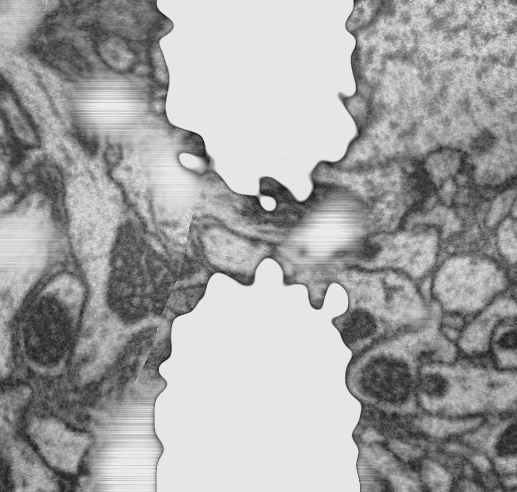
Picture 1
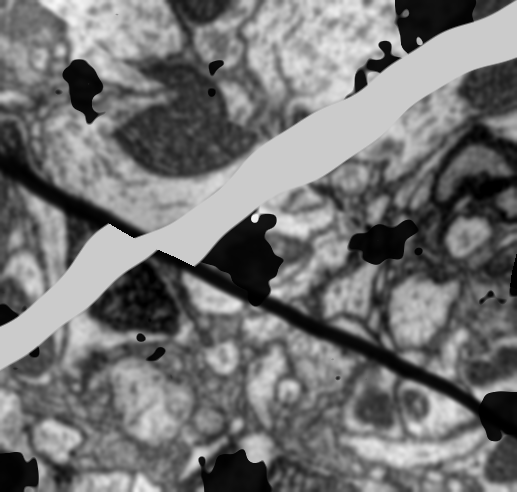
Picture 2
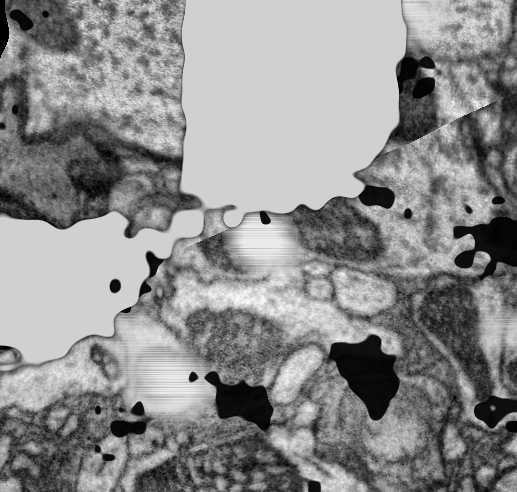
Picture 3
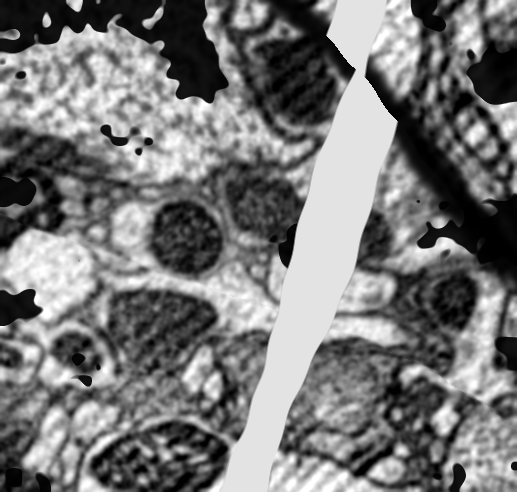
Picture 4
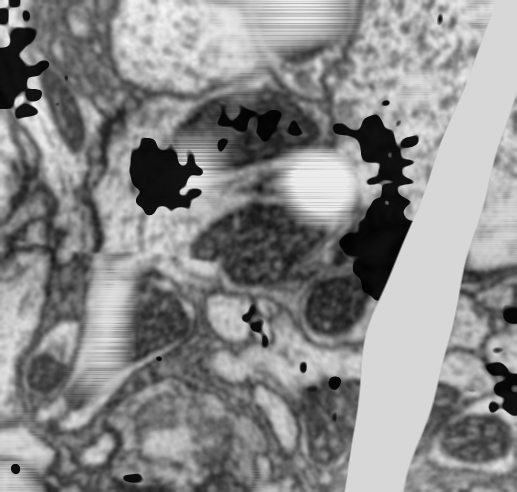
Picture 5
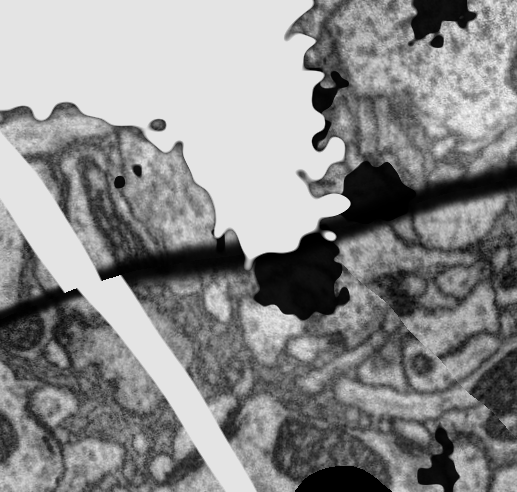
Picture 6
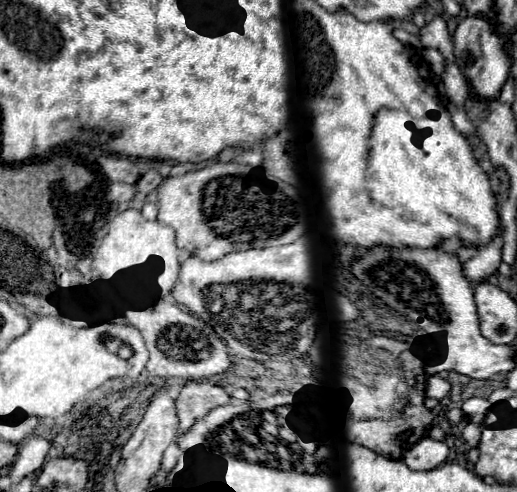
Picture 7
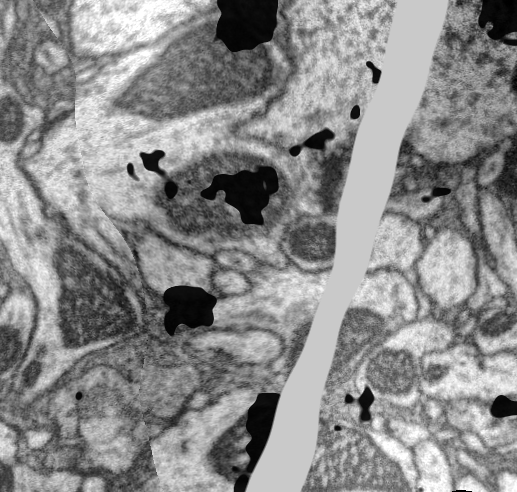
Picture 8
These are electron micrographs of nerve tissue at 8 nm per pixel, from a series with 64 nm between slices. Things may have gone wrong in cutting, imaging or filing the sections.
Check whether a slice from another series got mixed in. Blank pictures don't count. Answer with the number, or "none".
none

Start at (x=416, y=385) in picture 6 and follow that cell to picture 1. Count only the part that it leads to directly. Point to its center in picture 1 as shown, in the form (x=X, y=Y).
(x=477, y=384)

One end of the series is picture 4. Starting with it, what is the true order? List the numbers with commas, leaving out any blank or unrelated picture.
4, 7, 3, 5, 8, 1, 2, 6

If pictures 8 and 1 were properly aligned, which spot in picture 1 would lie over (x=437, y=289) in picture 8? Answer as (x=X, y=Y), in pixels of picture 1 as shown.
(x=444, y=301)

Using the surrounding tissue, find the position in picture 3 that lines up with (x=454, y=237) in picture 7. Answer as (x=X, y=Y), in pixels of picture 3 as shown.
(x=499, y=281)

